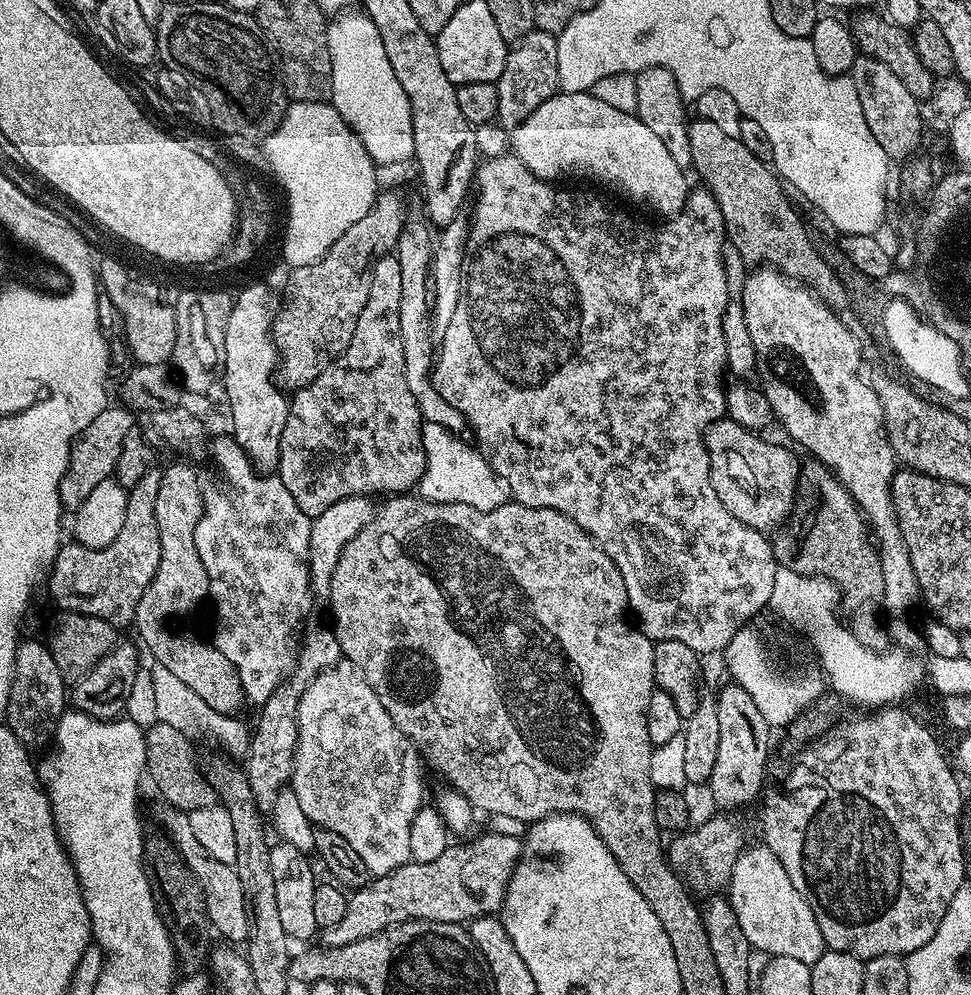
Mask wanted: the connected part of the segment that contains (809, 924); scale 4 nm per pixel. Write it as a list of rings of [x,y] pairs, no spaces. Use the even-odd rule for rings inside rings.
[[[767,846],[759,847],[749,847],[741,853],[726,887],[727,899],[732,902],[734,914],[738,914],[742,934],[746,934],[753,948],[764,950],[772,957],[798,958],[808,965],[818,962],[826,951],[826,945],[814,918],[814,910],[810,910],[806,898],[794,890],[794,882],[790,882],[786,866],[782,866]]]

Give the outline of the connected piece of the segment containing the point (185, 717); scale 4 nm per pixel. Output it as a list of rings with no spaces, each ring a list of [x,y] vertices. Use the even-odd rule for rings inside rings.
[[[154,662],[150,672],[150,682],[152,684],[152,700],[154,702],[155,716],[159,723],[173,726],[176,730],[186,734],[191,740],[206,738],[218,744],[229,757],[242,758],[247,755],[248,744],[251,740],[251,731],[239,721],[239,717],[220,714],[210,708],[199,698],[198,694],[179,681],[177,677],[166,666]],[[240,756],[240,757],[236,757]]]

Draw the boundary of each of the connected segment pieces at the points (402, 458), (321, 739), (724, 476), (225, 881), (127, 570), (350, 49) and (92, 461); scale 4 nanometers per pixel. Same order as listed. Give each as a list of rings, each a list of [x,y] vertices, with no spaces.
[[[380,274],[373,275],[372,285],[370,286],[370,298],[366,298],[366,306],[362,314],[358,314],[358,322],[354,326],[354,334],[346,346],[346,350],[340,355],[339,360],[332,360],[304,388],[295,389],[288,405],[288,417],[286,426],[282,430],[280,439],[280,467],[278,475],[280,481],[294,494],[294,502],[309,518],[322,514],[322,510],[330,510],[334,502],[345,500],[351,496],[368,496],[372,492],[384,492],[383,494],[404,494],[409,490],[415,489],[420,483],[424,467],[426,466],[426,454],[424,453],[424,433],[422,431],[422,417],[418,408],[418,402],[414,394],[410,394],[410,386],[406,386],[406,374],[404,373],[404,355],[402,354],[402,334],[401,327],[398,326],[398,302],[401,301],[402,282],[398,278],[383,280]]]
[[[349,660],[339,662],[320,672],[298,706],[298,734],[296,760],[292,764],[290,786],[296,791],[302,814],[310,818],[316,828],[342,834],[350,846],[366,862],[373,877],[390,874],[395,868],[409,863],[414,856],[414,841],[410,826],[414,814],[422,807],[424,784],[420,781],[422,757],[415,744],[394,726],[394,718],[386,714],[386,706],[378,702],[378,694],[366,678]]]
[[[730,419],[716,420],[704,433],[714,490],[738,522],[768,534],[791,517],[796,506],[801,461],[788,448],[771,444],[763,435],[748,432]]]
[[[161,803],[160,809],[156,812],[156,820],[161,824],[173,846],[182,854],[186,866],[198,878],[198,886],[206,894],[206,914],[210,914],[213,933],[217,937],[225,936],[225,941],[236,942],[232,940],[247,941],[248,938],[248,903],[242,894],[242,882],[238,879],[235,867],[226,862],[218,862],[218,858],[213,858],[206,849],[198,843],[197,836],[194,835],[194,829],[190,827],[190,818],[187,812],[179,812],[170,804]]]
[[[153,466],[129,491],[126,522],[110,545],[91,549],[77,542],[61,543],[50,565],[52,573],[46,576],[48,592],[57,609],[102,618],[117,626],[135,621],[138,602],[154,574],[158,574],[158,562],[162,558],[162,538],[158,538],[158,518],[154,514],[158,486],[162,486],[162,471]]]
[[[345,11],[328,26],[332,63],[330,102],[358,134],[362,146],[366,146],[370,158],[378,166],[411,161],[414,157],[412,106],[390,66],[390,58],[386,58],[386,46],[382,46],[374,22],[367,14],[357,12]]]
[[[105,406],[98,418],[94,418],[94,422],[90,422],[90,426],[86,426],[86,430],[80,432],[72,446],[68,469],[60,483],[60,502],[65,509],[77,509],[93,493],[98,482],[111,477],[116,471],[116,463],[122,454],[126,434],[134,427],[134,416],[127,407],[112,407]]]

